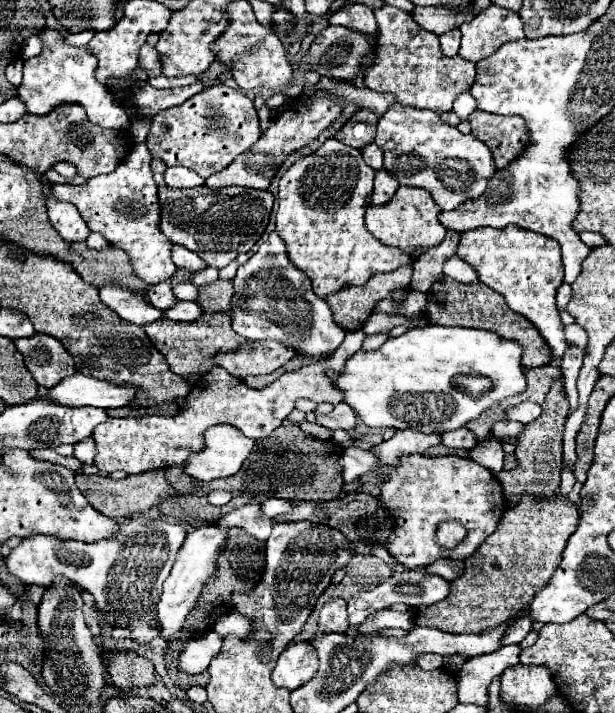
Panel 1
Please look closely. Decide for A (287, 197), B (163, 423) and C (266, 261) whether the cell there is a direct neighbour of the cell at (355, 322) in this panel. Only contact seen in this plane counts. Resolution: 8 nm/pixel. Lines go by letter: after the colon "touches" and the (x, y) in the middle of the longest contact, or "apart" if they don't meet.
A: touches (379, 273)
B: touches (353, 329)
C: touches (332, 317)

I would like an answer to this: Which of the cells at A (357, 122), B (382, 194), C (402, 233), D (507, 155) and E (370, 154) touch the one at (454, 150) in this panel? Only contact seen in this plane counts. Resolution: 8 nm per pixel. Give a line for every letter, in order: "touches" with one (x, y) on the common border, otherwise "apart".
A: touches (376, 129)
B: touches (392, 175)
C: touches (427, 191)
D: touches (487, 147)
E: touches (382, 153)

